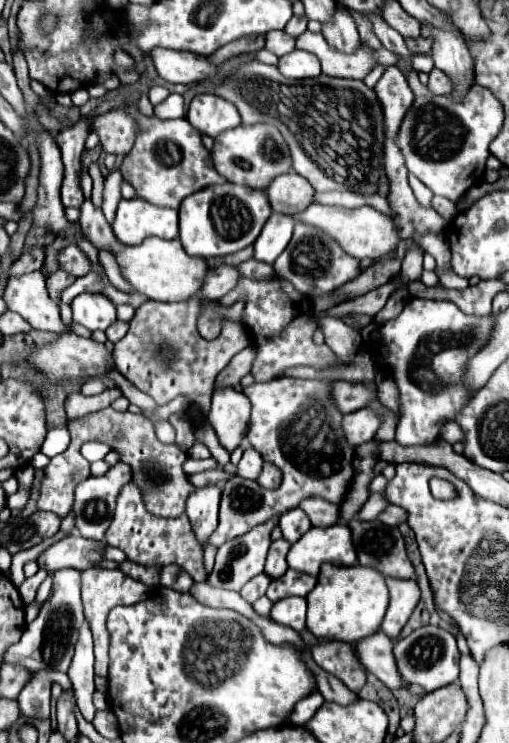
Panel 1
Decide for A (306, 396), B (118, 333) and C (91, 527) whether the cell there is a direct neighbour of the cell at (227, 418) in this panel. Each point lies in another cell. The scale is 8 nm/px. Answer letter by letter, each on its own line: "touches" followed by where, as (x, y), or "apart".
A: touches (250, 412)
B: apart
C: apart

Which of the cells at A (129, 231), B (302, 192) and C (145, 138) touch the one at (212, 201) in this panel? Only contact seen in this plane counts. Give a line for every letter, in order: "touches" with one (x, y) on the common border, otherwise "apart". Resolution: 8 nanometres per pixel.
A: touches (178, 223)
B: touches (268, 201)
C: touches (198, 191)

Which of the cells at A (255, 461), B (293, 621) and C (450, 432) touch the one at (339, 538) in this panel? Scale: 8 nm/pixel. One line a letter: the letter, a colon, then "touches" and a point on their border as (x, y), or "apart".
A: apart
B: apart
C: apart

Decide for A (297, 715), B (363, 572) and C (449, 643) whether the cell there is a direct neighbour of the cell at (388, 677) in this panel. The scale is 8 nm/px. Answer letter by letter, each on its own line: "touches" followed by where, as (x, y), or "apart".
A: apart
B: touches (366, 637)
C: touches (396, 665)

